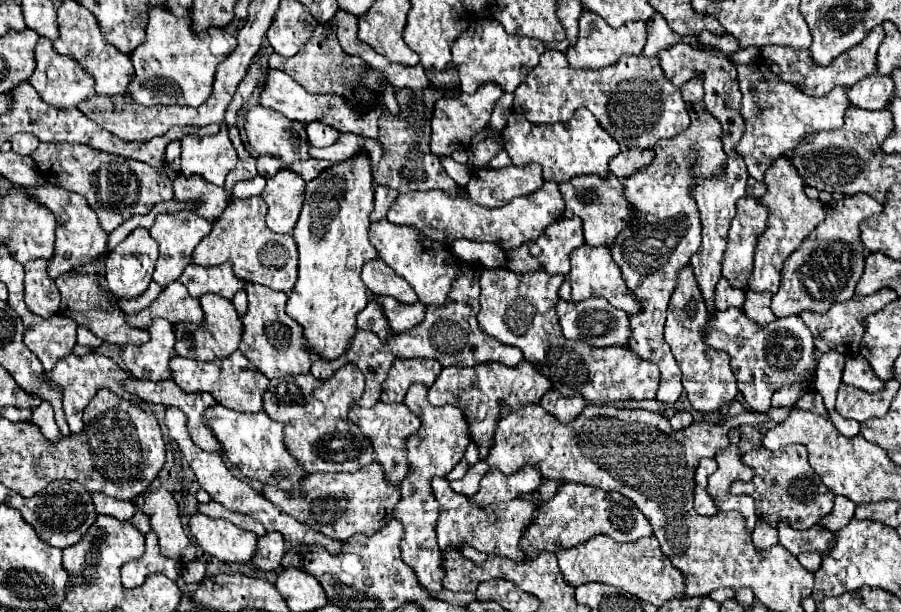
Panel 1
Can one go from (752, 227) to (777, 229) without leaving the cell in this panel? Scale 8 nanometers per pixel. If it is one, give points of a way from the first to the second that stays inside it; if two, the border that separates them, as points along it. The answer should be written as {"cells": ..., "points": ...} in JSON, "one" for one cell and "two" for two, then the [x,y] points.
{"cells":"two","points":[[747,289],[748,280],[752,275],[754,267],[757,243],[760,236],[765,234],[767,230],[769,218],[768,207],[761,199]]}

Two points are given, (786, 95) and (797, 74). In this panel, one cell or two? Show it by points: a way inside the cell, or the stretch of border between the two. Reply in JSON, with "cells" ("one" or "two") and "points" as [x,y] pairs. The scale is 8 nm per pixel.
{"cells":"two","points":[[760,60],[781,81],[794,85],[797,89],[810,96],[825,96],[830,90],[835,89],[836,86],[843,86],[847,89]]}

